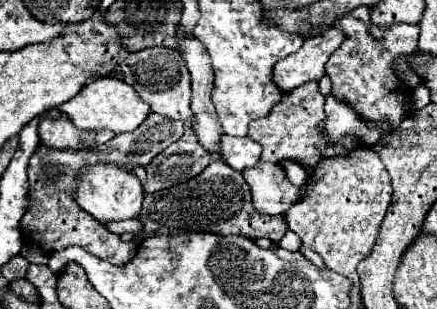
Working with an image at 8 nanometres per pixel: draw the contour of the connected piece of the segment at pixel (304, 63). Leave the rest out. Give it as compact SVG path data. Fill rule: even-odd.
M330 28L320 36L306 38L304 46L298 52L286 56L274 66L274 84L284 92L290 92L308 80L320 80L322 68L326 66L332 50L338 48L344 38L346 36L338 28Z

